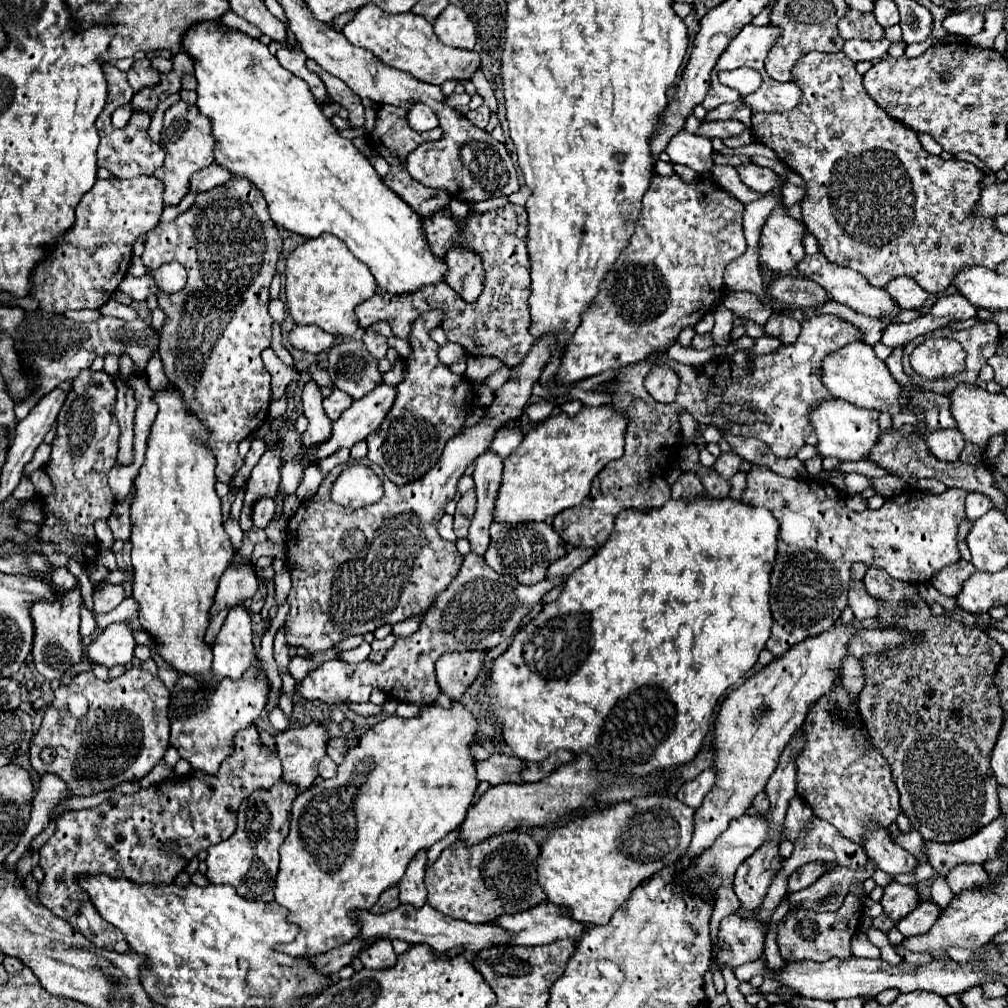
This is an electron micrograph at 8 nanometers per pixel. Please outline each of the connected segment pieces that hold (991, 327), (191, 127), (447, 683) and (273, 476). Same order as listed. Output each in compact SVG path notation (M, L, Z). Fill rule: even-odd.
M988 321L988 323L978 323L972 329L964 329L964 331L948 333L948 329L940 329L940 331L932 331L928 337L946 337L946 335L956 339L966 351L964 373L952 375L950 379L954 383L976 383L982 365L986 365L986 361L996 353L1000 341L998 325L994 321Z
M176 101L166 113L164 113L164 127L162 127L162 141L160 141L160 147L166 151L166 161L164 165L154 171L154 177L162 179L166 189L164 189L164 203L166 205L176 205L180 203L180 199L188 193L188 179L192 173L208 167L212 161L214 161L214 155L212 155L212 149L214 149L214 137L212 137L212 125L208 121L208 117L204 117L196 105L190 105L186 101Z
M446 653L436 661L436 679L452 701L458 701L478 679L484 663L484 653Z
M278 441L276 447L268 449L262 459L258 461L258 465L252 469L252 475L248 479L248 489L246 489L246 497L244 497L244 507L242 507L242 517L240 517L240 527L242 531L248 531L252 527L250 521L250 507L256 499L260 497L274 497L278 491L278 483L280 483L280 467L282 467L282 451L284 451L284 443Z

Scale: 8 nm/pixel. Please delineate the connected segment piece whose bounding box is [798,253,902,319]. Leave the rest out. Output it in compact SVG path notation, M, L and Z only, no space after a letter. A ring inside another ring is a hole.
M816 253L816 273L814 273L814 267L812 267L812 257L806 257L804 261L800 261L798 263L798 271L802 275L806 275L806 277L816 279L832 295L834 301L838 301L842 305L848 305L856 313L862 313L862 315L868 315L868 317L876 317L876 319L880 319L884 315L886 317L898 317L902 313L900 305L896 305L896 301L892 301L892 297L888 297L888 293L884 293L884 289L870 285L868 279L862 273L856 273L854 269L828 263L822 253Z

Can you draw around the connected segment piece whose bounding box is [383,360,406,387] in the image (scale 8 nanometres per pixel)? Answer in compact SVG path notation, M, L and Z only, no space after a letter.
M399 360L391 369L393 371L388 371L383 374L383 383L395 387L404 379L404 369L406 369L406 367L404 367L404 361Z

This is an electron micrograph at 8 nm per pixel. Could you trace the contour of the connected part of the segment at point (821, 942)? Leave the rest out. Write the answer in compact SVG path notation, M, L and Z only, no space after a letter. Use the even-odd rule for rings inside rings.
M848 893L844 905L832 913L816 913L792 909L778 923L780 955L786 961L828 961L832 957L846 959L850 955L850 939L858 931L862 919L862 903Z

